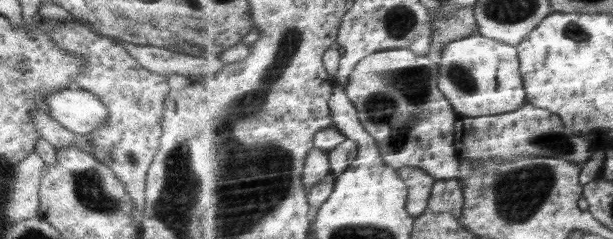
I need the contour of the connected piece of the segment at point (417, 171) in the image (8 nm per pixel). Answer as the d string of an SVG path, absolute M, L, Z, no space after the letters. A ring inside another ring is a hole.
M404 167L399 170L402 179L410 185L410 200L408 208L415 217L422 216L429 207L437 177L418 167Z

